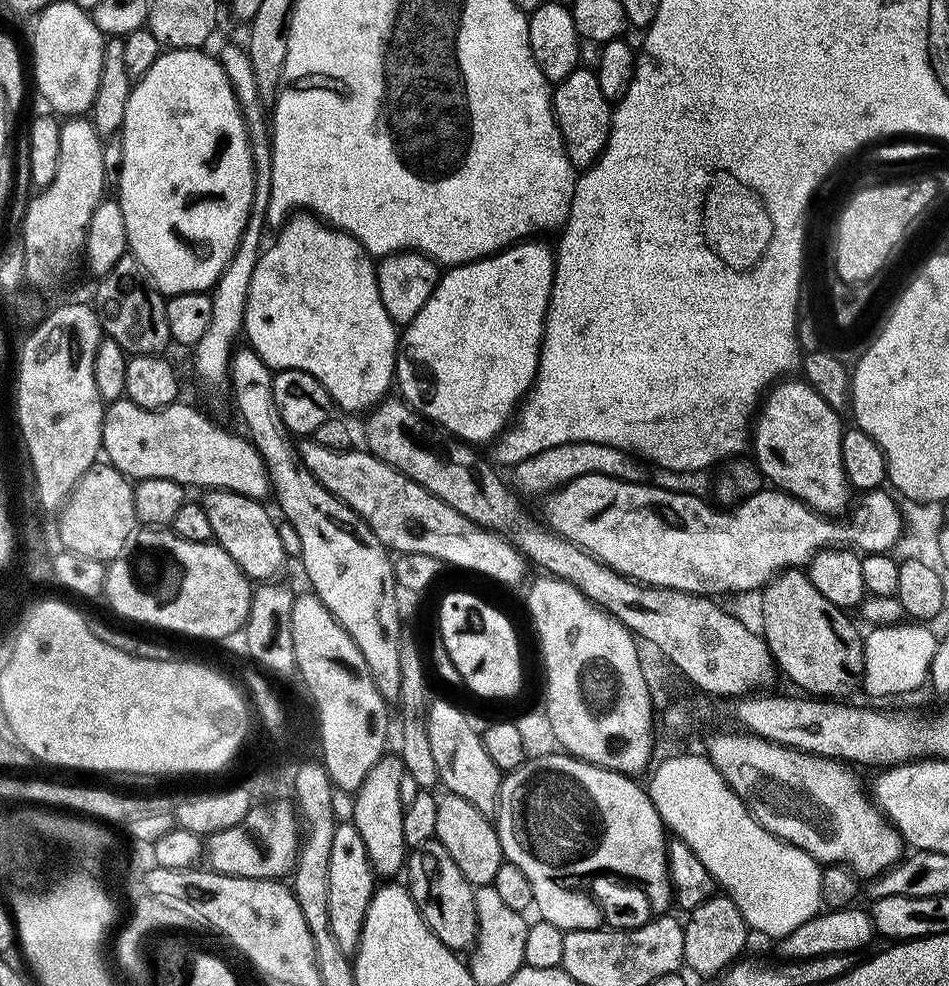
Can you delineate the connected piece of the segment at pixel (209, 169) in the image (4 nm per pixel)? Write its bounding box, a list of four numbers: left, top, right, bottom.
[118,48,254,297]

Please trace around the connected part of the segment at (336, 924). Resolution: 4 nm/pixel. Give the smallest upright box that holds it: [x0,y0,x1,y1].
[330,822,378,953]

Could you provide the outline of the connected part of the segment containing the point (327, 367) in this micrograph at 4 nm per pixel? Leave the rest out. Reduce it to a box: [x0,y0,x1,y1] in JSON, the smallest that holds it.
[243,214,398,413]

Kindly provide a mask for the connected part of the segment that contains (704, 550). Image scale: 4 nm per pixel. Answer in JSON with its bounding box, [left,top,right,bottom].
[543,473,905,598]

